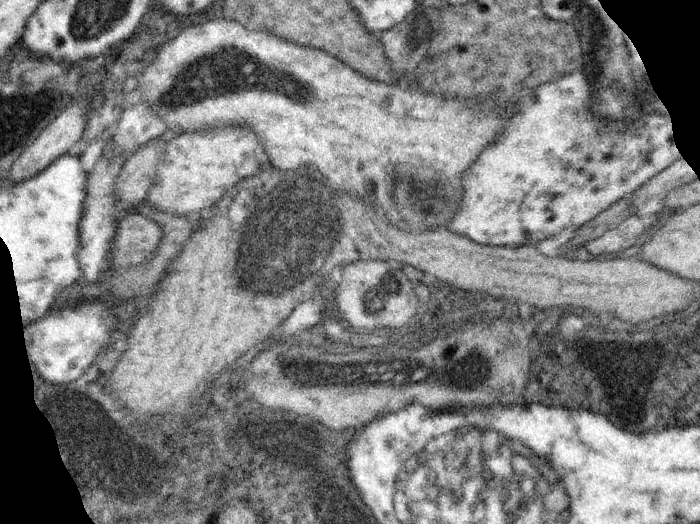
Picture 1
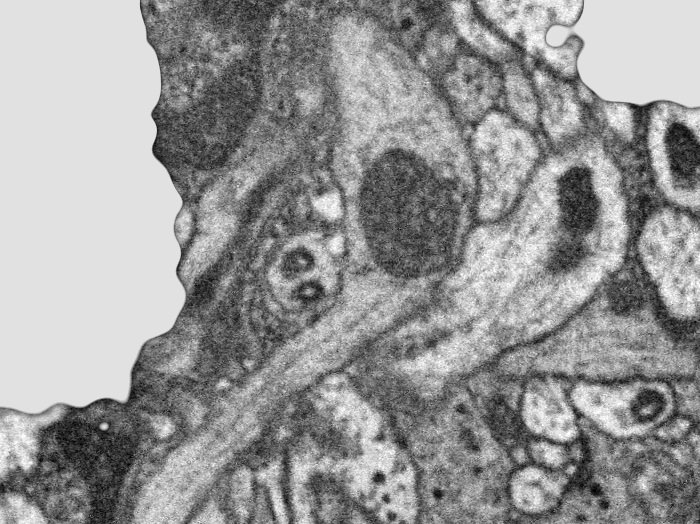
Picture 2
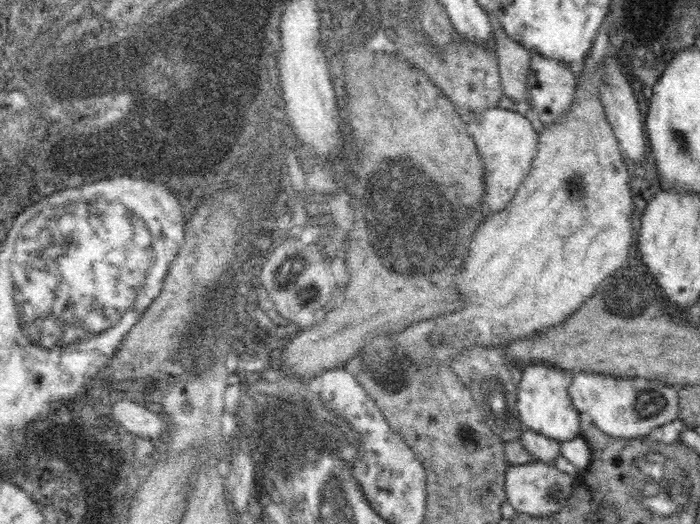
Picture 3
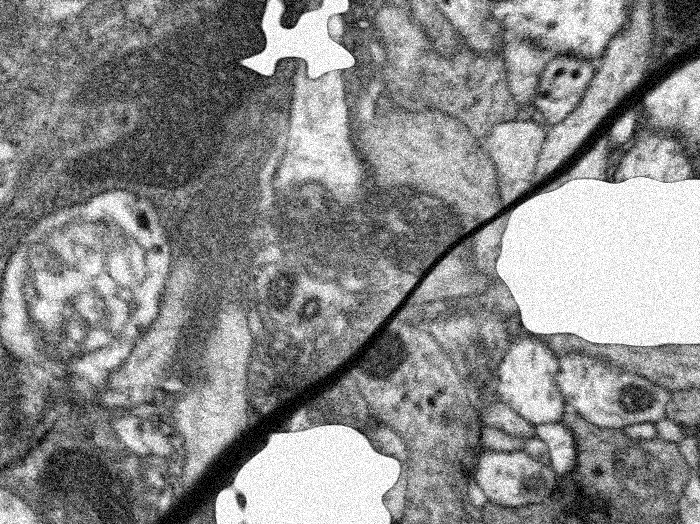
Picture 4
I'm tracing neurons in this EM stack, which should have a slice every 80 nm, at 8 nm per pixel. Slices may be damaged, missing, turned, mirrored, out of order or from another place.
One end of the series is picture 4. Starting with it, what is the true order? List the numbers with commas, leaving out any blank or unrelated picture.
4, 3, 2, 1

